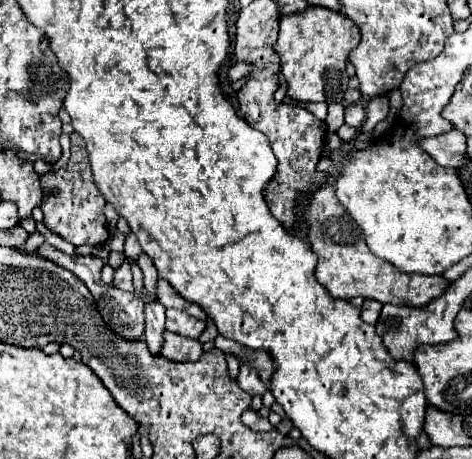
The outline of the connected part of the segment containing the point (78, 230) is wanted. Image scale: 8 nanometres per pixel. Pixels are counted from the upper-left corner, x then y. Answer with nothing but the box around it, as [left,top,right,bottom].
[40,131,110,247]

